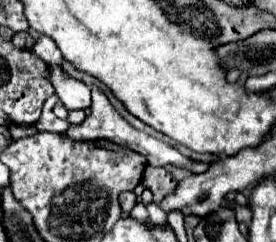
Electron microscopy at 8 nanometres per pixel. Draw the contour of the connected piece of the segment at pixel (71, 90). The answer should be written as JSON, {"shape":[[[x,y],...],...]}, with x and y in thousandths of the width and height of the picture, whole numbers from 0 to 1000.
{"shape":[[[178,277],[185,293],[185,343],[199,360],[199,384],[214,393],[221,426],[264,459],[264,450],[315,450],[330,434],[330,384],[322,360],[301,335],[279,326],[236,326],[221,302],[221,277]]]}

